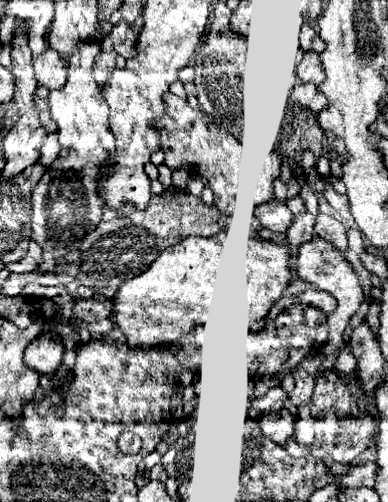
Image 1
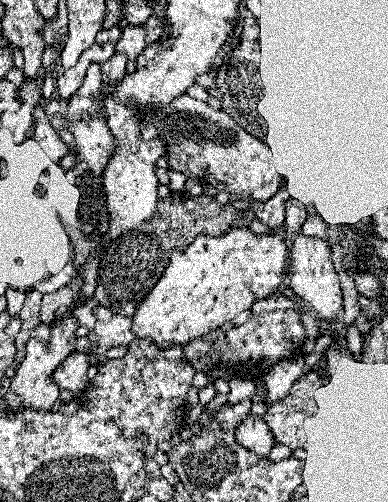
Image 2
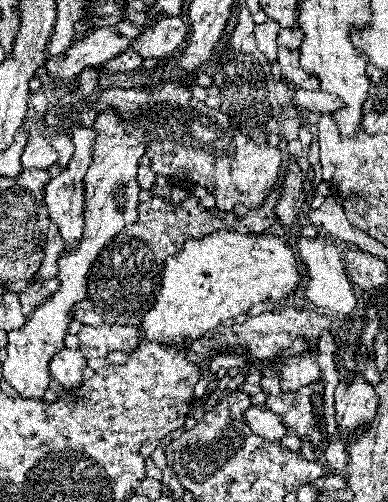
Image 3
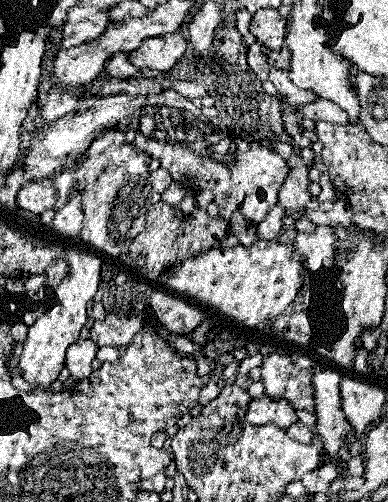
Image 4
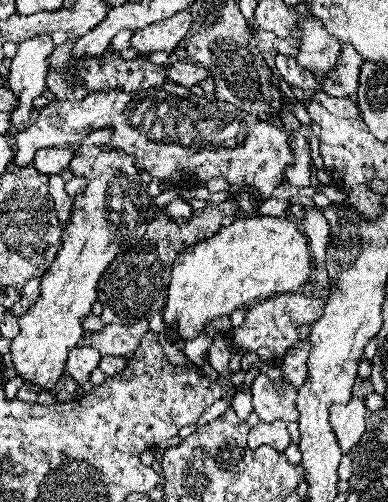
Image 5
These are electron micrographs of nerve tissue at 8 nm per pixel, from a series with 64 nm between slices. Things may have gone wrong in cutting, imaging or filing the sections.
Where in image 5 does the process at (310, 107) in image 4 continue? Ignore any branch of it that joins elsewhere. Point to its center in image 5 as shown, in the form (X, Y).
(339, 107)

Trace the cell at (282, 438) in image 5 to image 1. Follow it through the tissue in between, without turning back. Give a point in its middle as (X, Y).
(280, 427)

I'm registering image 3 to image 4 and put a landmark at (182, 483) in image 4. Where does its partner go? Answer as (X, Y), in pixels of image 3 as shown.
(174, 491)

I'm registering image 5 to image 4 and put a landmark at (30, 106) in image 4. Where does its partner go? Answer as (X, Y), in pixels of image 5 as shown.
(46, 86)

